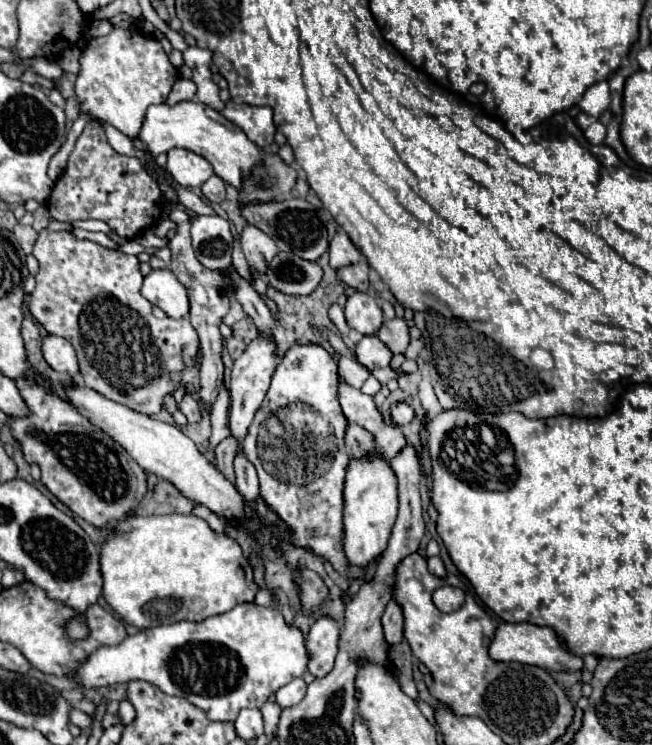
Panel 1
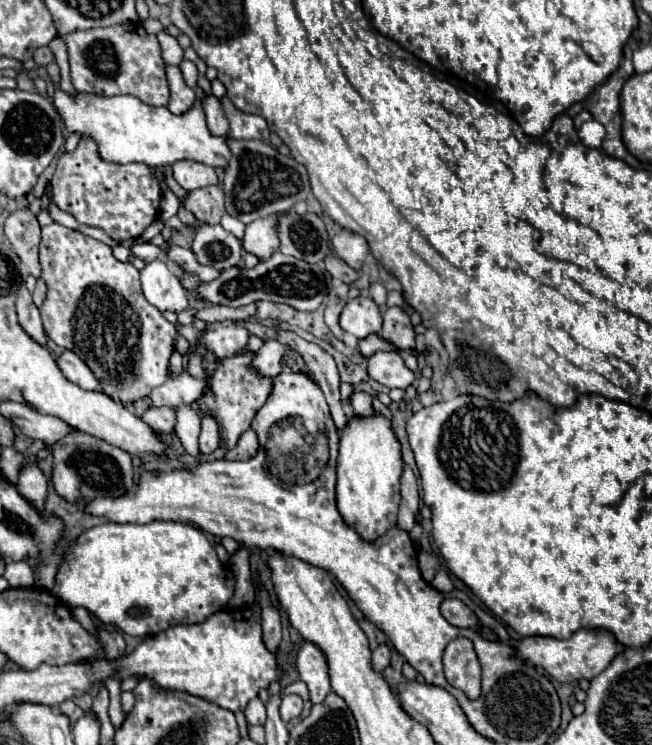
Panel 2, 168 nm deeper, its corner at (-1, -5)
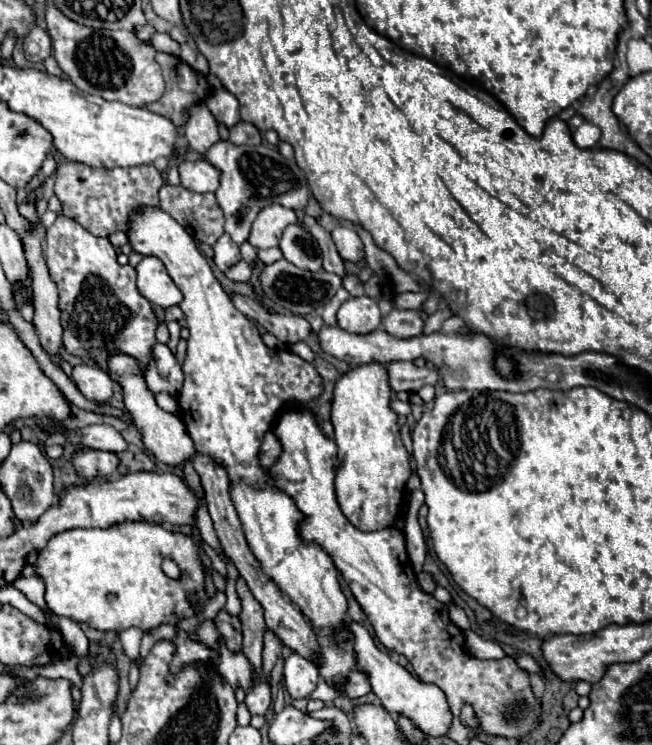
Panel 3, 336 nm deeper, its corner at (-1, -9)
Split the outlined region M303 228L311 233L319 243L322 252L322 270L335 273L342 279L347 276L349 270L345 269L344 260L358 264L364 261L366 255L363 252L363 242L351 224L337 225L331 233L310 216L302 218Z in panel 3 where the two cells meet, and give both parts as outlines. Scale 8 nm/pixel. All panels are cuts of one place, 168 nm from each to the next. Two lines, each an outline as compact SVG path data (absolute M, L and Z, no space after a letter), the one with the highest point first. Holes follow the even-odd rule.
M308 215L302 218L302 225L319 243L319 249L322 252L322 270L335 273L342 279L345 278L349 270L345 269L344 260L342 260L339 251L335 247L331 234L325 231L316 219Z
M351 224L337 225L330 233L342 260L358 264L364 261L363 242Z

